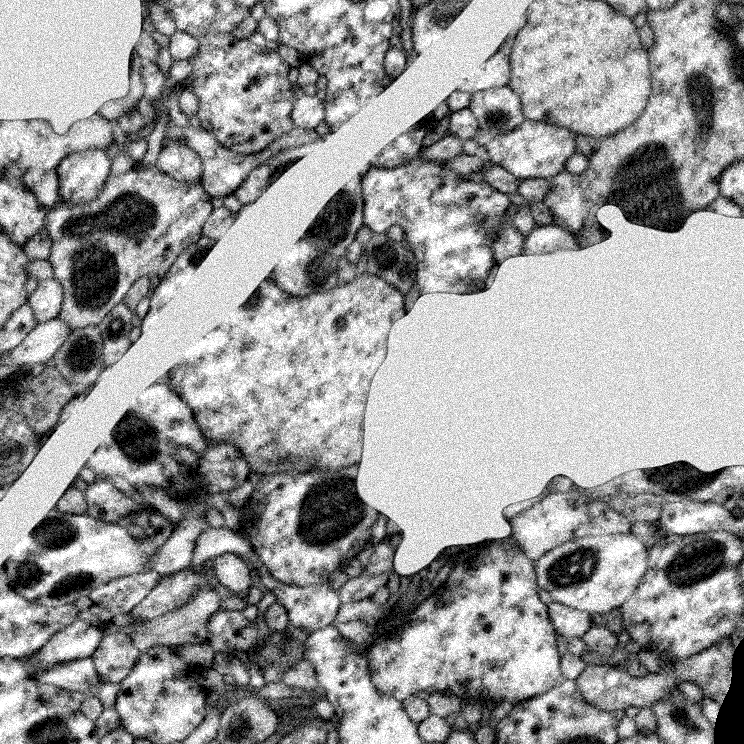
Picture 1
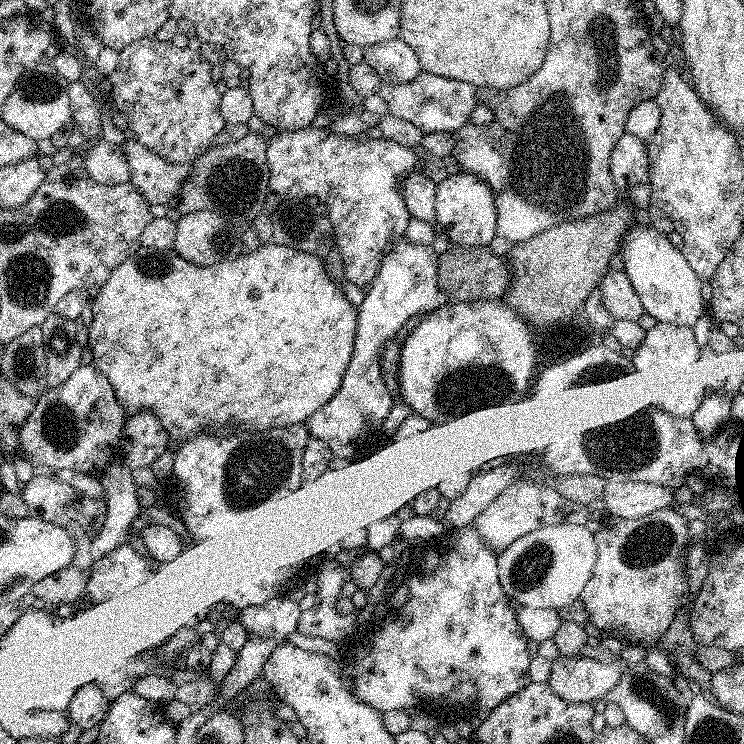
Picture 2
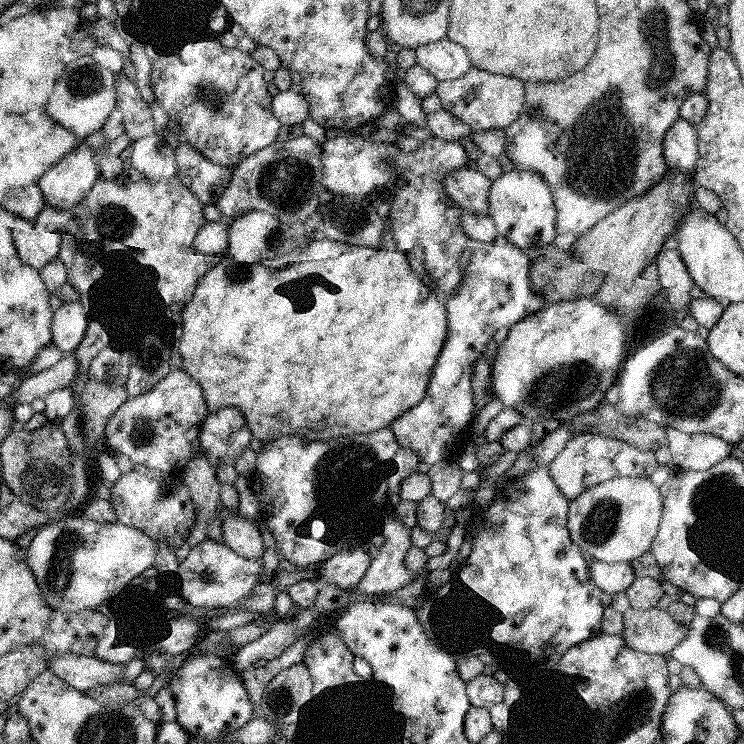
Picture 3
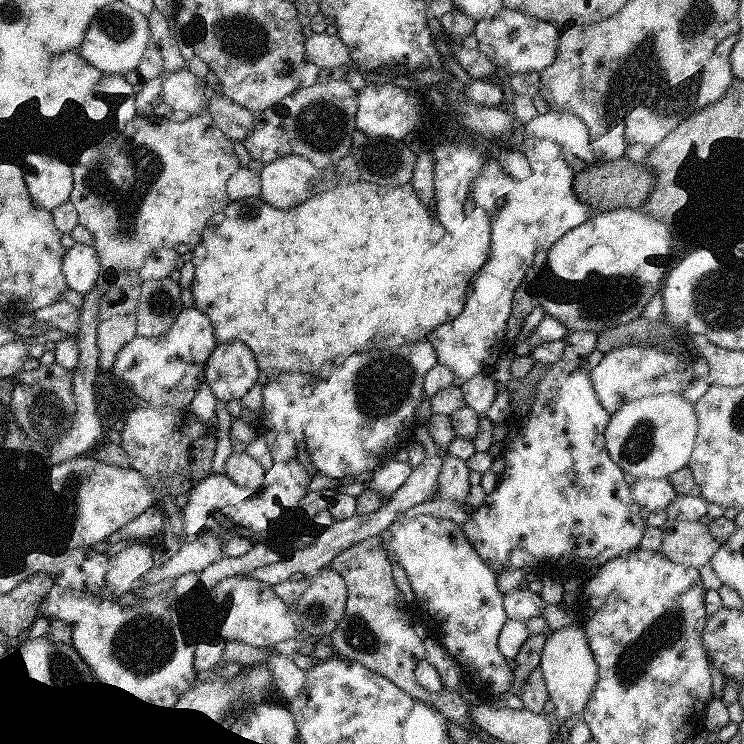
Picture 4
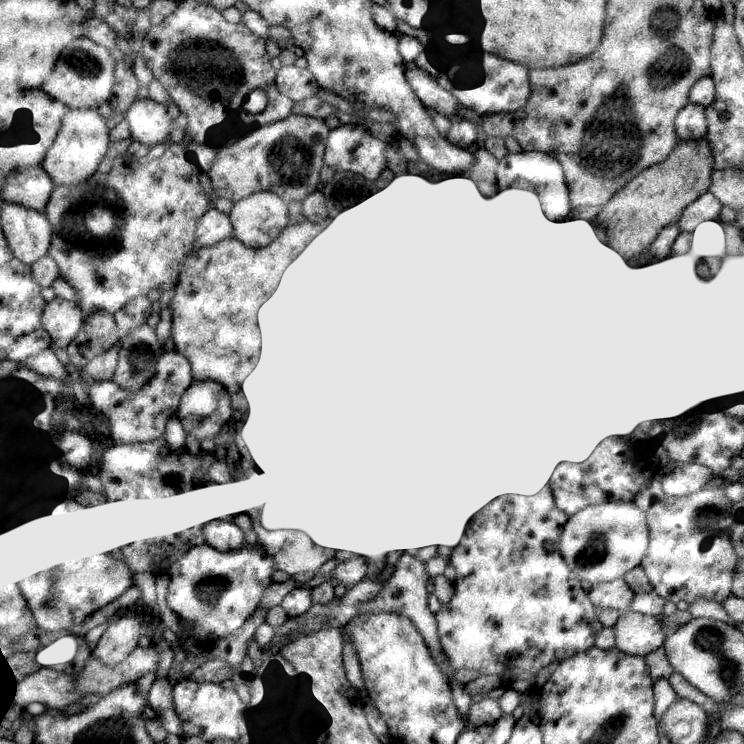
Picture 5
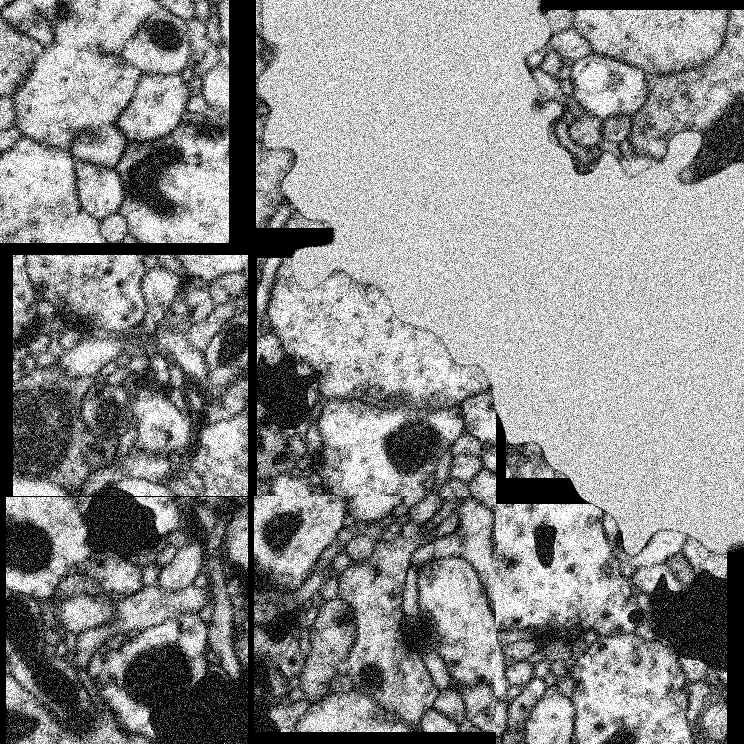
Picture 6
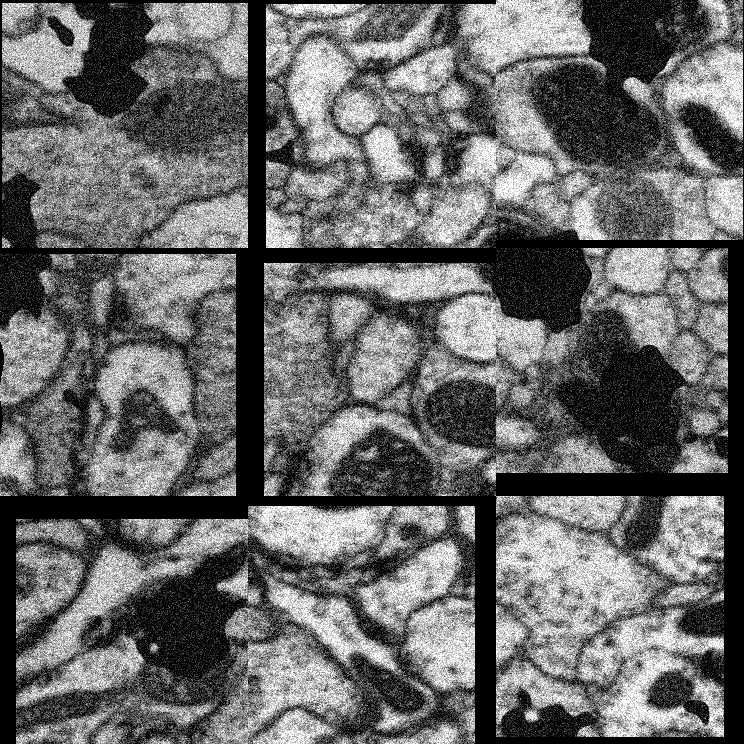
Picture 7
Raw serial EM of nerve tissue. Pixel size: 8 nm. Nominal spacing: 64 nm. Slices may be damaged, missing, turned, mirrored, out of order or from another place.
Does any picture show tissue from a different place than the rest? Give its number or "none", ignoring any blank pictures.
7

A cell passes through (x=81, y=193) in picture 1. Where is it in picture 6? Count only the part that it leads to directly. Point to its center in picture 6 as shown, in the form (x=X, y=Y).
(x=156, y=110)

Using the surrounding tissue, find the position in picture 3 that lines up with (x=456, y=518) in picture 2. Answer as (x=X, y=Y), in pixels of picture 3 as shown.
(x=524, y=471)

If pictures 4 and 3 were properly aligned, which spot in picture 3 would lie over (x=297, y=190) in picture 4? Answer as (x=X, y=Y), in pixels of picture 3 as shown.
(x=261, y=246)

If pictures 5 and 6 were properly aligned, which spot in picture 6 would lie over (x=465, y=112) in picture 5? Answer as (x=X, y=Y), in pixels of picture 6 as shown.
(x=583, y=116)

